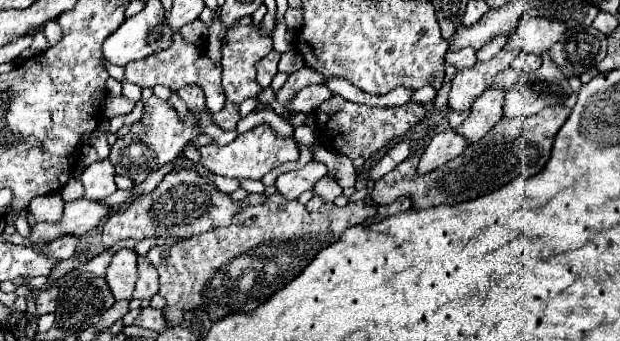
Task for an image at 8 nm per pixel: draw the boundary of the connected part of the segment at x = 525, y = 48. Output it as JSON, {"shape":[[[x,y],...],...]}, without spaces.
{"shape":[[[547,18],[519,20],[519,26],[511,32],[507,48],[527,54],[543,54],[565,34],[565,30],[567,28],[561,22],[551,22]]]}

